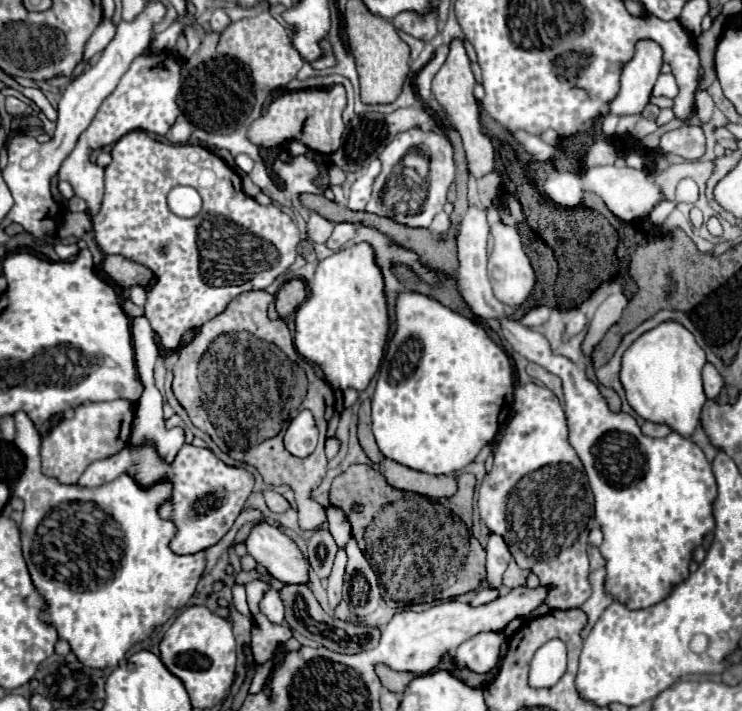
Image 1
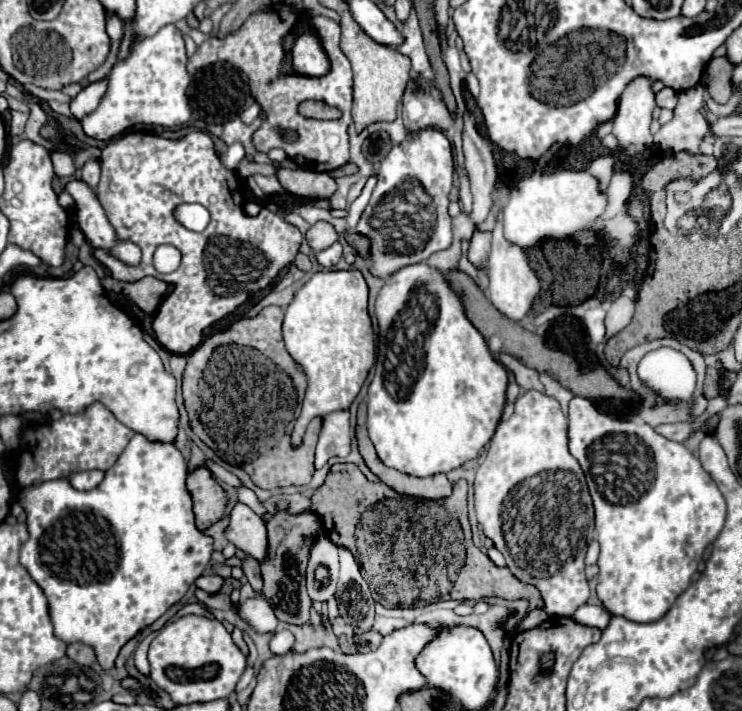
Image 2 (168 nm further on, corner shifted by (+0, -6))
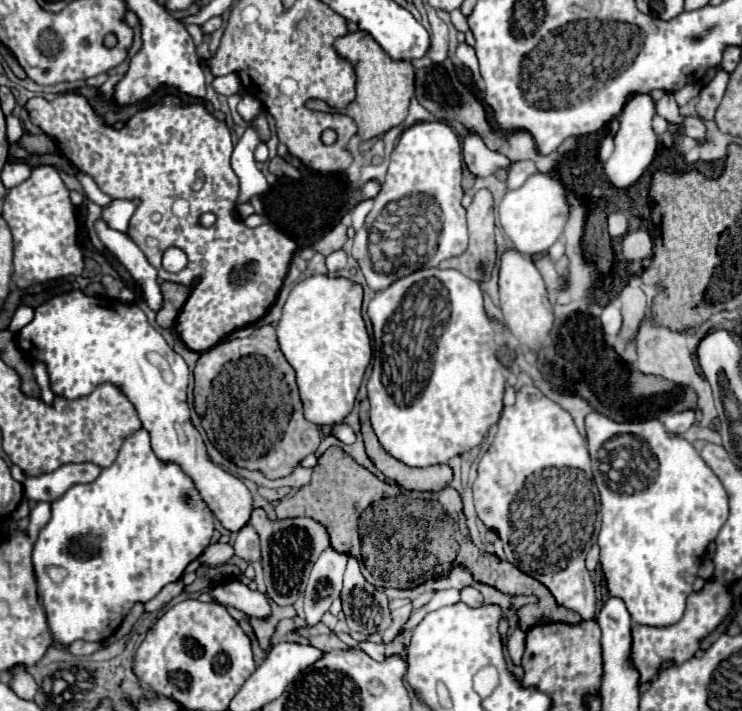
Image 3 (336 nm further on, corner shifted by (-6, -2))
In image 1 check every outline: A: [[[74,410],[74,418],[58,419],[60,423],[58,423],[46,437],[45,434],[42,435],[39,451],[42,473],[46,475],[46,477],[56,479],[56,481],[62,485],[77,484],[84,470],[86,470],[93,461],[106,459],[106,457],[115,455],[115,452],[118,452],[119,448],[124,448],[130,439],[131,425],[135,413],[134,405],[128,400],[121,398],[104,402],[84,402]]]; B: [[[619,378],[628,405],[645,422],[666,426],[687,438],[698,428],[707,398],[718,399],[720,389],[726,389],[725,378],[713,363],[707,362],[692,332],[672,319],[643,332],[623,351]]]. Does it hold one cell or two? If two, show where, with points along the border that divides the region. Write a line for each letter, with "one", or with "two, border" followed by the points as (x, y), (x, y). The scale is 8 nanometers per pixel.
A: one
B: two, border (706, 361), (702, 367), (701, 379), (703, 391), (707, 397)

